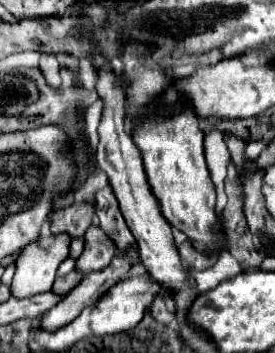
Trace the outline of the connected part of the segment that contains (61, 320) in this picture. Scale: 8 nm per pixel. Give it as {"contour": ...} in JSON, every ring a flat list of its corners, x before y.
{"contour":[[127,248,123,254,115,256,105,270,87,274,77,288,73,288,55,308,51,308,49,312,43,314,39,326,43,330,59,330,61,326,69,324,73,318,77,318,77,314,81,314,81,310,85,306,97,302,97,298,101,298,101,294,105,294,105,290,109,290,119,280,125,280,127,278,125,274,137,262,139,262,137,250]]}

